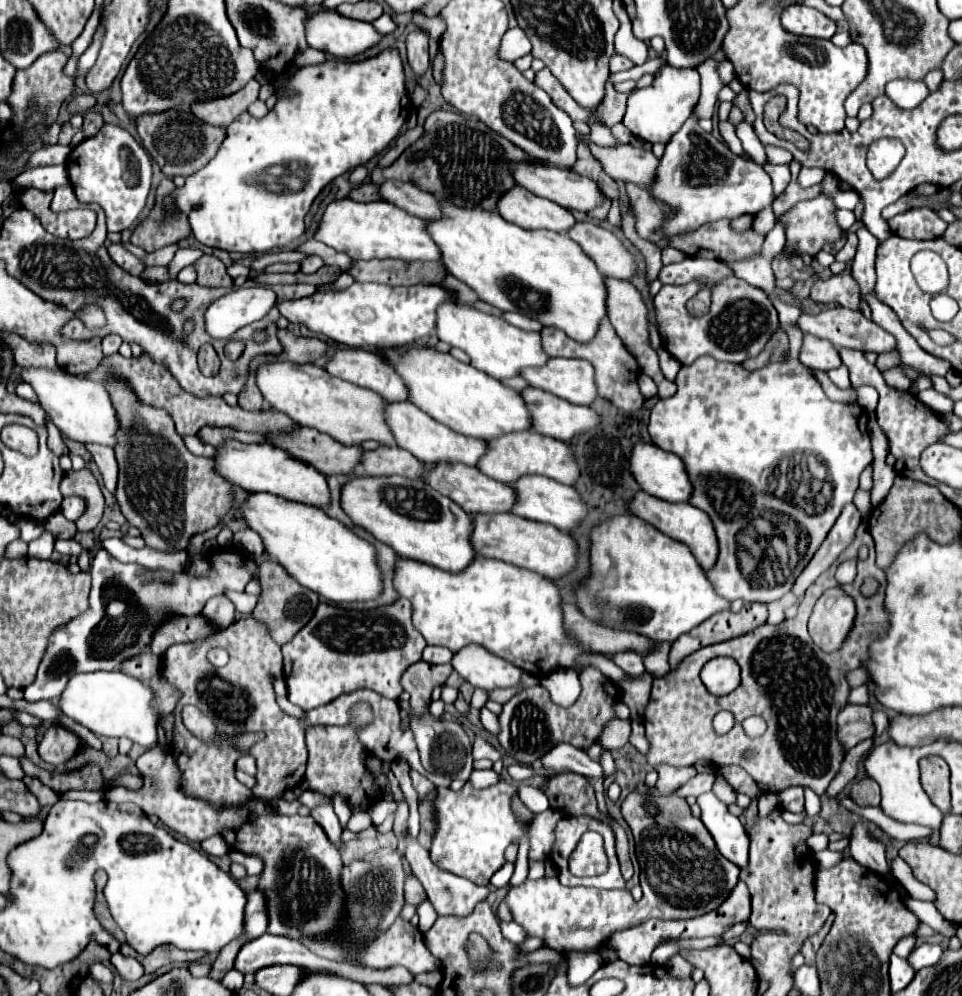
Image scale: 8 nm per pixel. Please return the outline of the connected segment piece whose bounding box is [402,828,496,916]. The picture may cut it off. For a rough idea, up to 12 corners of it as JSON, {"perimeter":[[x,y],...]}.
{"perimeter":[[404,830],[408,860],[438,916],[468,916],[494,886],[440,870]]}

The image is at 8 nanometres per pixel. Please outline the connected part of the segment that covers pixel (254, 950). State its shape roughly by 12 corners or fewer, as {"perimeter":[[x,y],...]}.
{"perimeter":[[264,934],[242,946],[234,968],[254,974],[264,966],[296,964],[336,972],[292,938]]}

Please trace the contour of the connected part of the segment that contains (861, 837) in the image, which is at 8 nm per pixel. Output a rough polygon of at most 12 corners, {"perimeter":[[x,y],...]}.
{"perimeter":[[854,826],[850,854],[876,874],[890,872],[884,844]]}

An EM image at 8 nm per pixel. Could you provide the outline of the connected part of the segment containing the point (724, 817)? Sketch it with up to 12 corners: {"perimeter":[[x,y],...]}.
{"perimeter":[[714,792],[698,796],[718,852],[744,868],[748,834]]}

